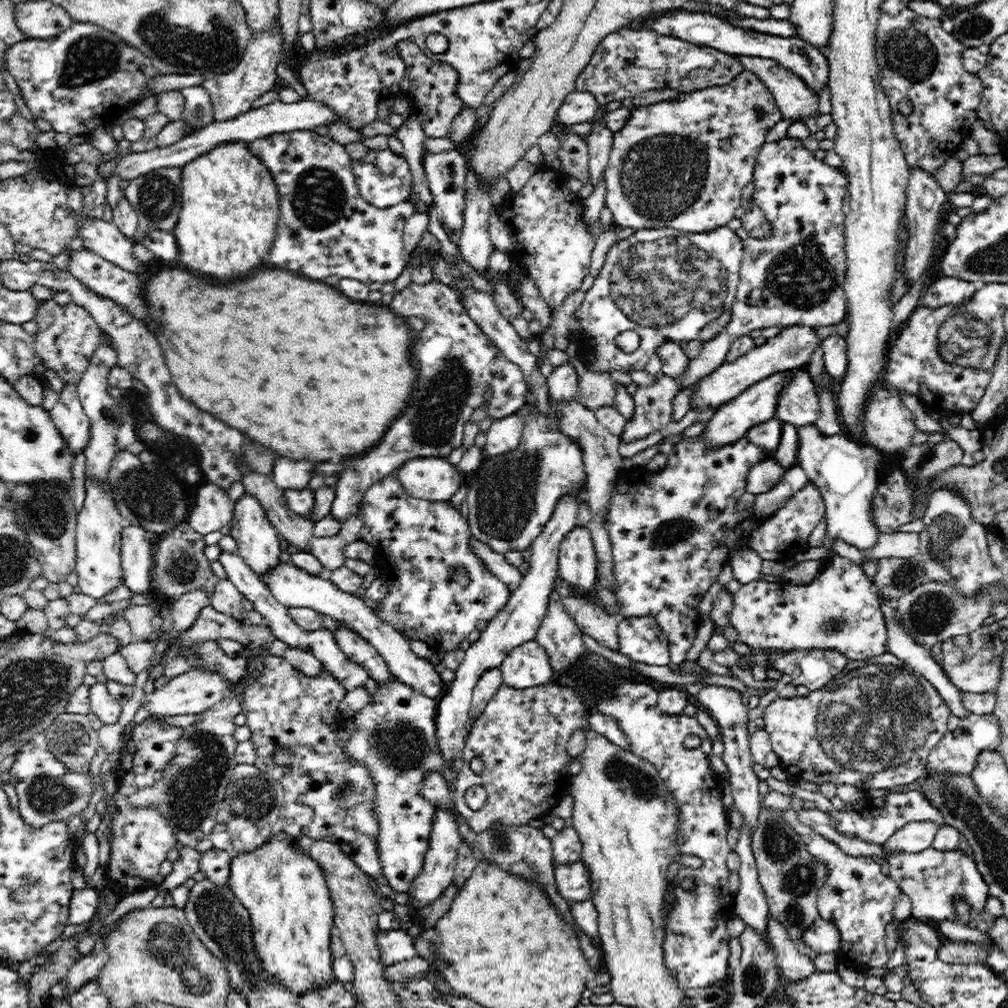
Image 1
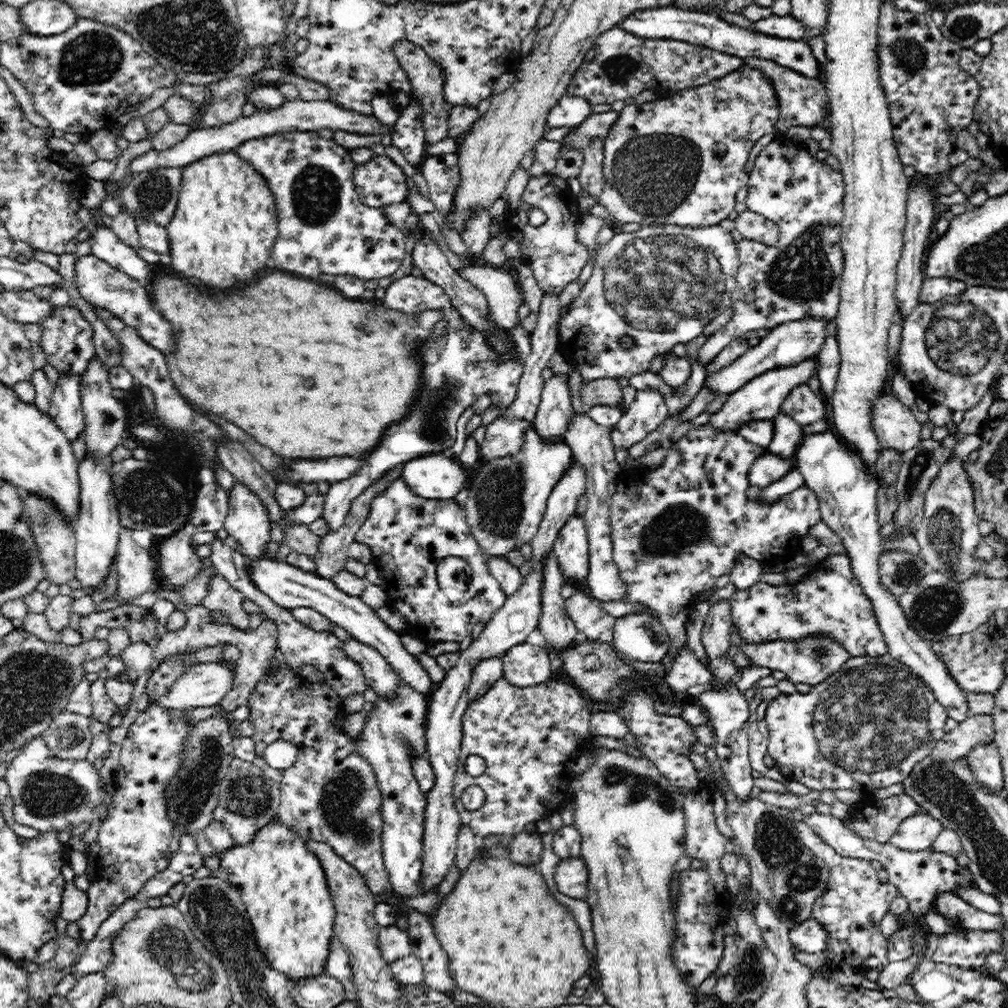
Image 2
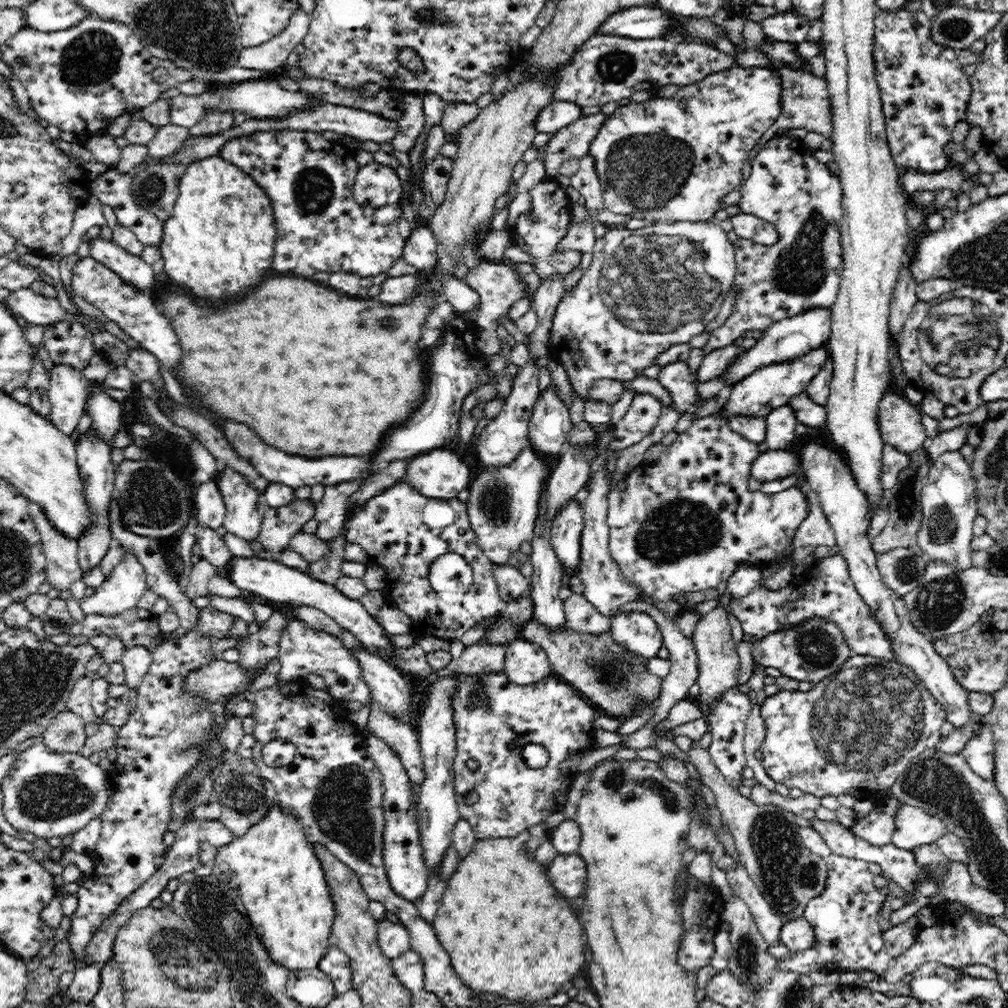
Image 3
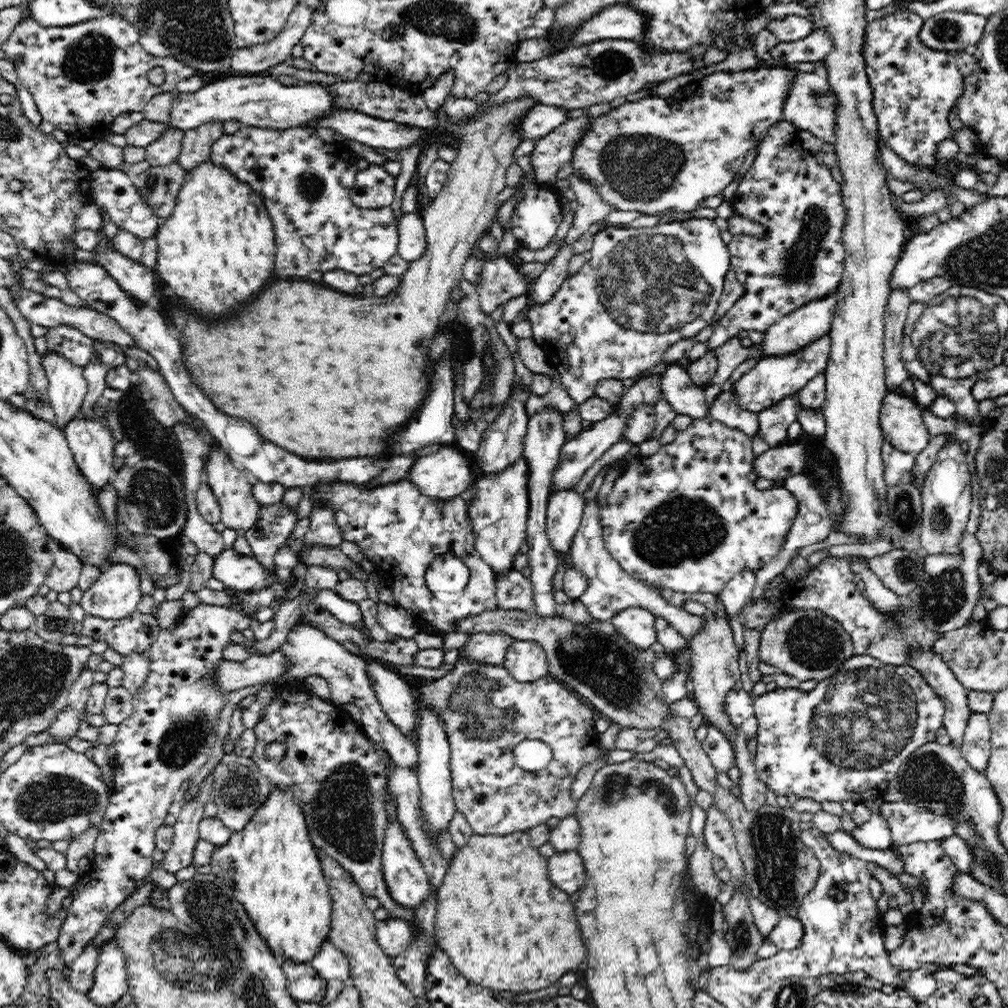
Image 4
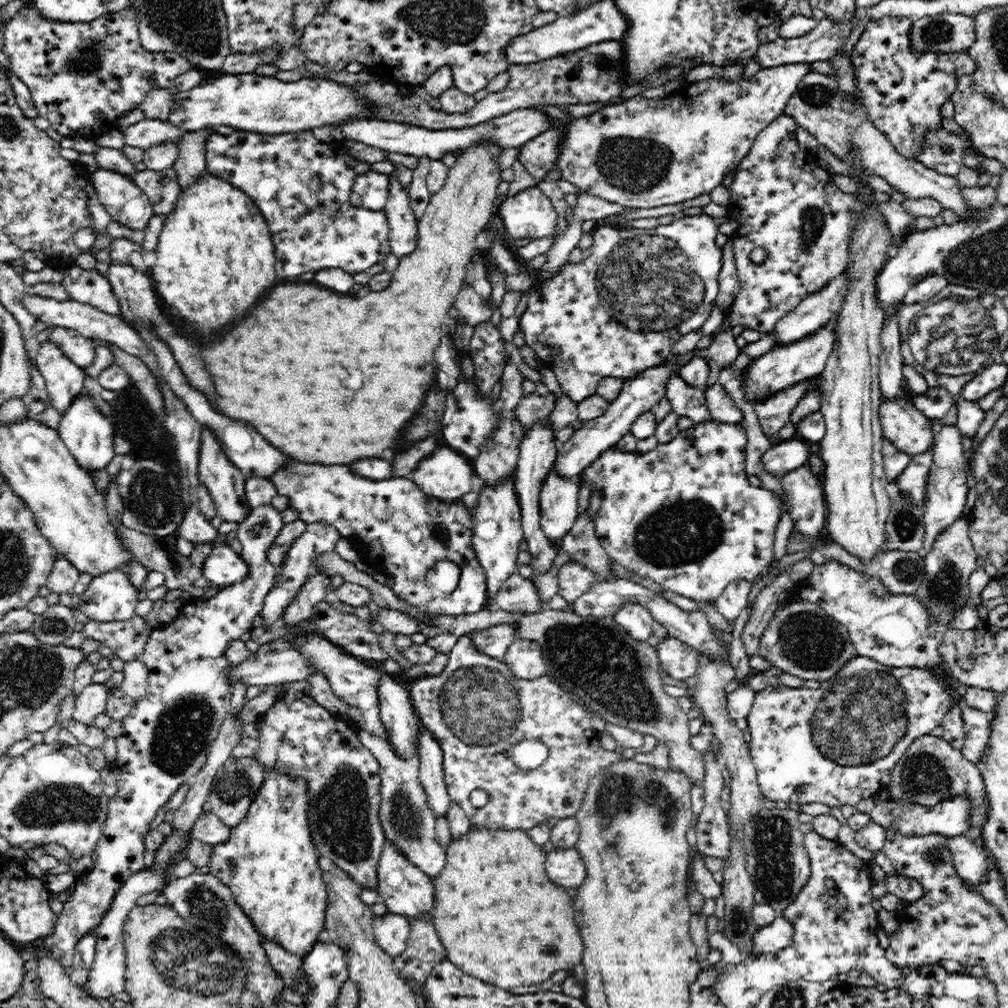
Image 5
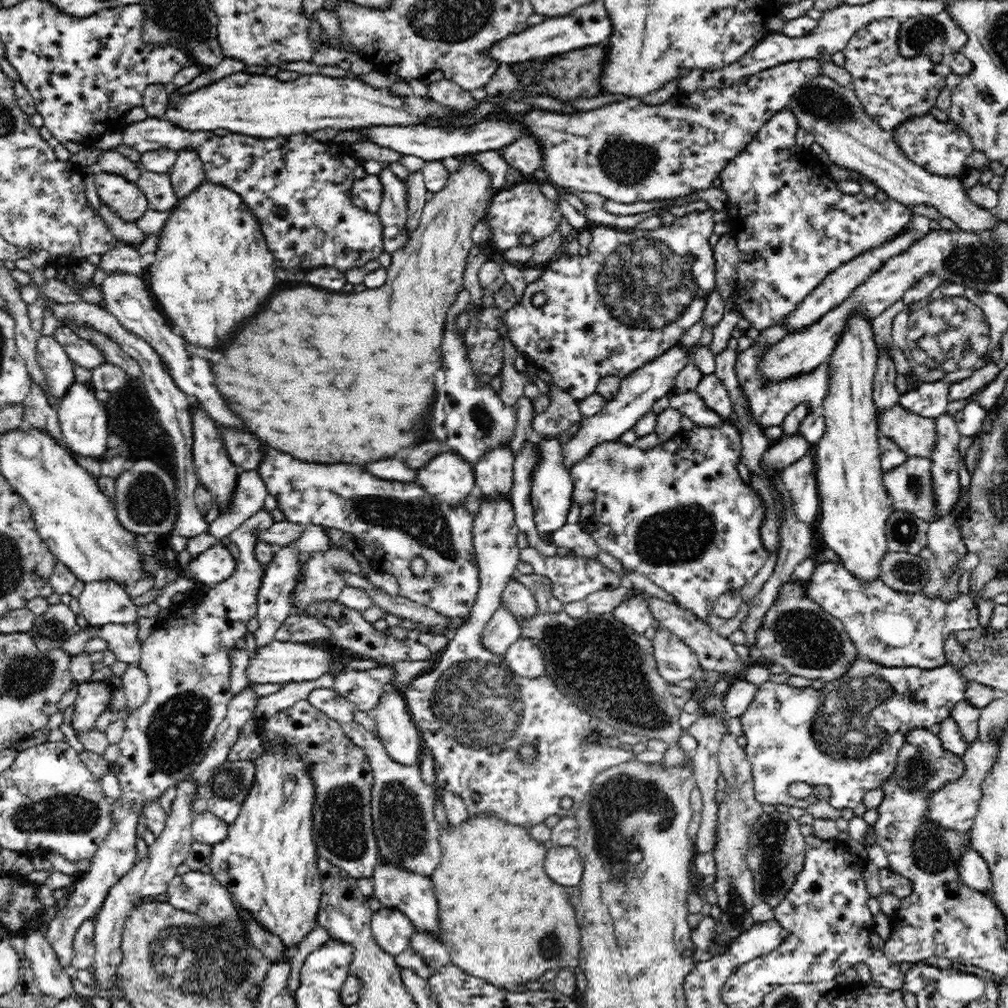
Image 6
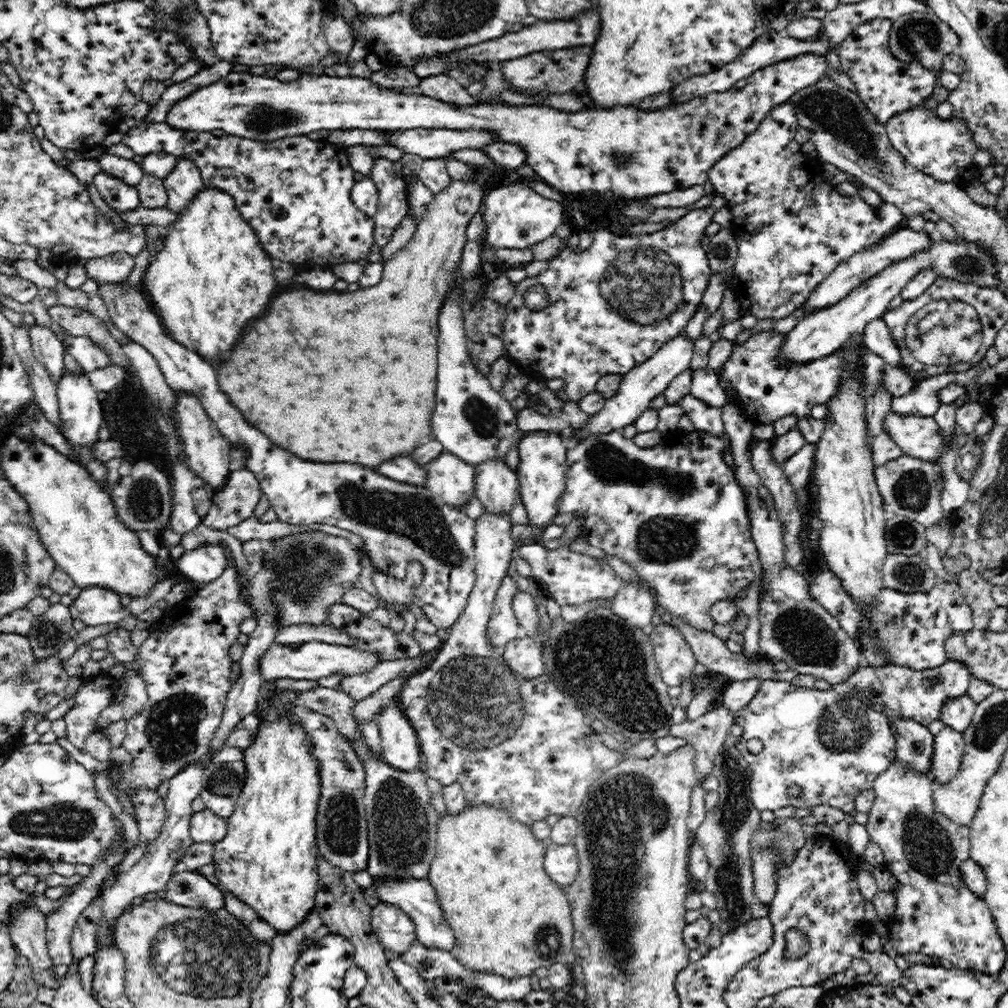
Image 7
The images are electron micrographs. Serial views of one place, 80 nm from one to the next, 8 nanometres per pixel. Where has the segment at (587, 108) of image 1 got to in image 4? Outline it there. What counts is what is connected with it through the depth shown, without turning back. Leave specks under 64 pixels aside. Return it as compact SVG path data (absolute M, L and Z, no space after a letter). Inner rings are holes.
M542 105L534 106L523 114L524 120L520 122L520 131L523 132L524 141L529 139L540 139L556 130L566 122L570 111L562 107Z

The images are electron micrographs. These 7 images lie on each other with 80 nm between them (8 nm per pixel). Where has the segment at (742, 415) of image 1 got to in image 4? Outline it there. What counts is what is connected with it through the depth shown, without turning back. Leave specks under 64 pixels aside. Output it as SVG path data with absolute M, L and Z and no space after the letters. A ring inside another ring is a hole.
M829 334L817 338L816 342L812 342L804 348L794 353L785 355L774 355L762 357L757 361L755 366L747 373L744 373L739 380L733 384L732 396L736 405L744 410L760 413L764 409L770 408L772 405L779 404L786 397L799 393L803 386L808 384L820 372L824 372L830 356L831 342Z

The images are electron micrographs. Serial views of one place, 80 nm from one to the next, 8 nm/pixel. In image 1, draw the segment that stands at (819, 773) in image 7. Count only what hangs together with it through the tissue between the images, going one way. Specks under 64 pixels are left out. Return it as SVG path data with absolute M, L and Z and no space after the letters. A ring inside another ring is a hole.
M890 652L866 658L863 661L849 660L842 671L838 676L832 678L824 689L811 692L807 696L796 695L794 698L779 697L763 710L765 729L770 735L772 752L778 755L779 766L794 781L807 780L818 786L824 784L824 782L832 782L835 785L852 784L852 786L856 786L856 788L864 792L872 788L888 790L897 785L900 786L901 784L905 785L914 782L925 772L932 748L948 732L946 722L948 722L948 715L951 713L951 710L948 708L947 703L944 702L940 692L936 691L935 684L928 682L924 676L916 673L915 669L904 662L903 659L898 658Z

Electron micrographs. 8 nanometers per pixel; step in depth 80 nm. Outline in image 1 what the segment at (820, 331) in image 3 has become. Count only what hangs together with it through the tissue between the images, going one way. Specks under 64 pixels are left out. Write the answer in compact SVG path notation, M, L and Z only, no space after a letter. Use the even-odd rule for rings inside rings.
M802 325L782 327L777 335L776 338L768 338L762 346L756 346L734 362L722 363L716 370L708 373L706 377L702 377L694 388L695 399L692 407L696 407L700 412L708 407L718 408L720 405L731 401L732 398L736 398L751 384L775 372L806 367L812 353L821 346L822 342L818 338L816 328L805 328Z

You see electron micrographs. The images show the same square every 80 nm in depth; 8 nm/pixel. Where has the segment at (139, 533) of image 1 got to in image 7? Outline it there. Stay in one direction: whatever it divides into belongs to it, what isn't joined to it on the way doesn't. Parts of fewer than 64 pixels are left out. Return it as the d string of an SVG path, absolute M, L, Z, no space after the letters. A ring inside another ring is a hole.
M89 587L74 600L80 619L87 626L103 624L117 625L126 630L134 630L139 621L120 603L120 595L106 588Z

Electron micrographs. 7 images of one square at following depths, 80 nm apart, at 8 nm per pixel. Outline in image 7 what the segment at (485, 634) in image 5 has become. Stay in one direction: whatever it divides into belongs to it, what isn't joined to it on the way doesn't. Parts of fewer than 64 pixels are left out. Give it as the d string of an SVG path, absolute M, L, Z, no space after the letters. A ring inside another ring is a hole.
M508 575L508 578L504 578L503 585L500 586L498 596L495 598L486 637L494 647L500 650L504 649L507 642L514 640L518 636L518 626L520 624L514 615L512 607L512 598L518 592L516 582Z

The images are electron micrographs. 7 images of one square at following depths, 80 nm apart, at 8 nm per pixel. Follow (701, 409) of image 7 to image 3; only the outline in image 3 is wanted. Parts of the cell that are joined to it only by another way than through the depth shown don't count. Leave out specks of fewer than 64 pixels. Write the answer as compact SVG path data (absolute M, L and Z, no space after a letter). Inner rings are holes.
M676 361L663 366L657 379L669 392L673 400L672 406L678 412L696 415L702 408L704 401L696 389L699 384L695 381L686 361Z

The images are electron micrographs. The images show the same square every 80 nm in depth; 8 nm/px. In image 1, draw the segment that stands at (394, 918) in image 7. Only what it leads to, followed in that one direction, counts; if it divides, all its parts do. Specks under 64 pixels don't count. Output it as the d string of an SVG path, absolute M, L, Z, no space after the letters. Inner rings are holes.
M401 929L381 930L376 938L381 964L392 966L417 960L414 939Z

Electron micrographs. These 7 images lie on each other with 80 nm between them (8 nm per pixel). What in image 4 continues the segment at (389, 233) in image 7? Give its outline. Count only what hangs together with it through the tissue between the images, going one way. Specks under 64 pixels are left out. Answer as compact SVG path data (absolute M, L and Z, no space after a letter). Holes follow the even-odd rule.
M402 213L397 226L399 227L397 254L408 262L420 258L424 254L426 246L425 228L420 214Z

